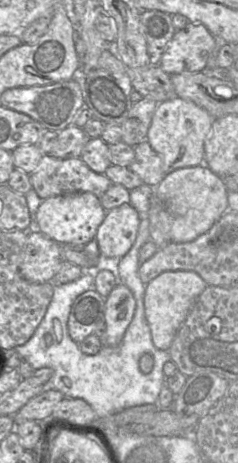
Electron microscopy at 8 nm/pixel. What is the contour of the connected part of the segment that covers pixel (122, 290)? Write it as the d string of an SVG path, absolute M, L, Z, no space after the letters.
M117 284L105 298L104 320L106 330L99 337L103 345L117 346L123 339L136 307L131 290L124 284Z

